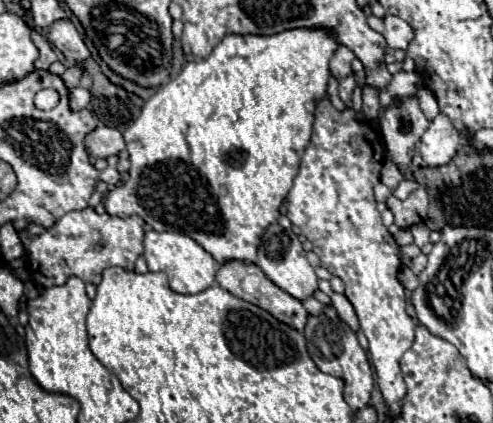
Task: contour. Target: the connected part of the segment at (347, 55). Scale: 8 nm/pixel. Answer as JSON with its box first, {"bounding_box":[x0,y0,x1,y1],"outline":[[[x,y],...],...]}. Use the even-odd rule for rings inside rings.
{"bounding_box":[330,45,354,81],"outline":[[[338,45],[334,57],[330,59],[330,73],[340,81],[352,73],[350,63],[354,59],[354,53],[346,45]]]}

